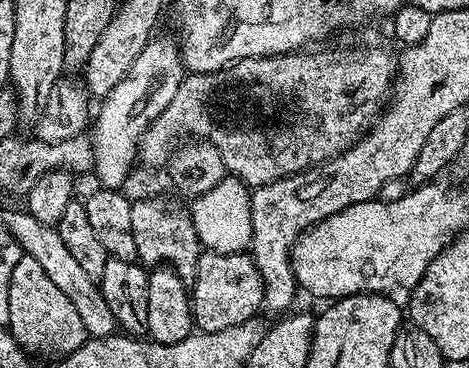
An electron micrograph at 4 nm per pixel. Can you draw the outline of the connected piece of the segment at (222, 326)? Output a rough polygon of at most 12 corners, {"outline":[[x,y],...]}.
{"outline":[[201,252],[190,286],[202,333],[261,312],[264,280],[247,252]]}

